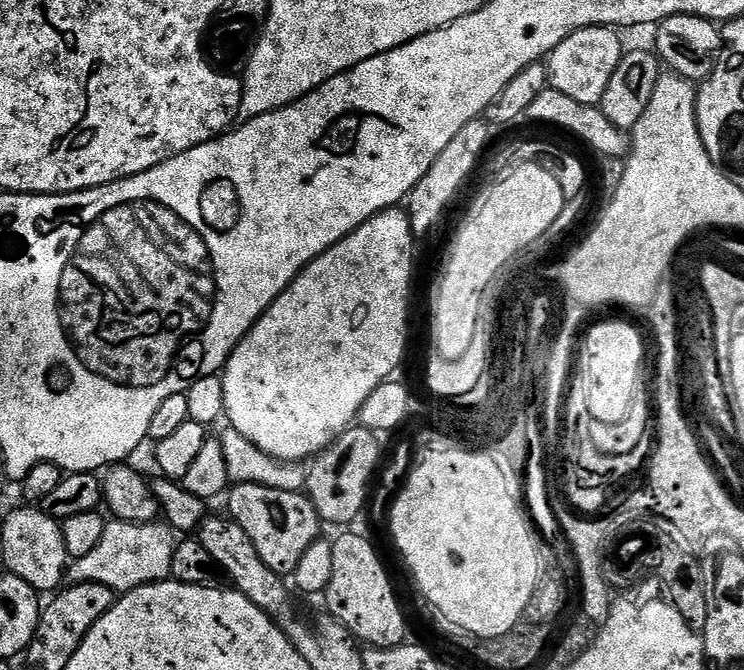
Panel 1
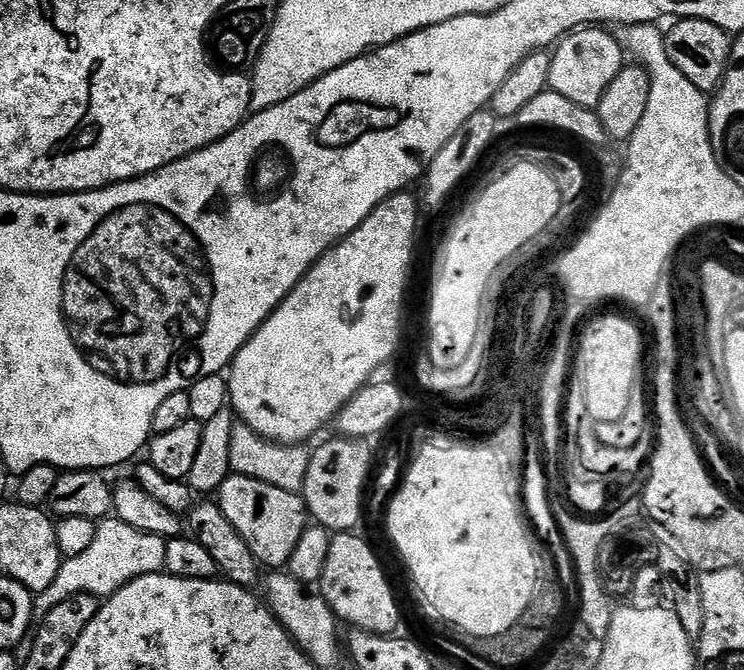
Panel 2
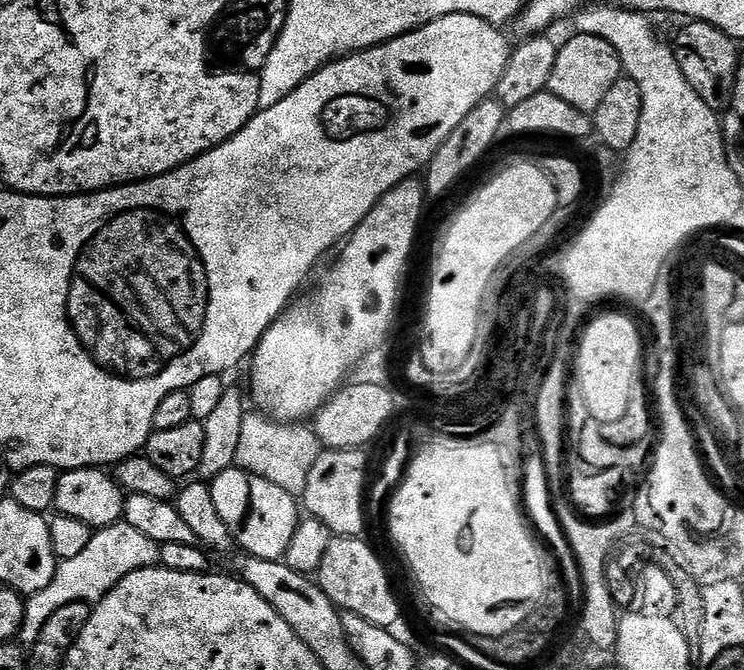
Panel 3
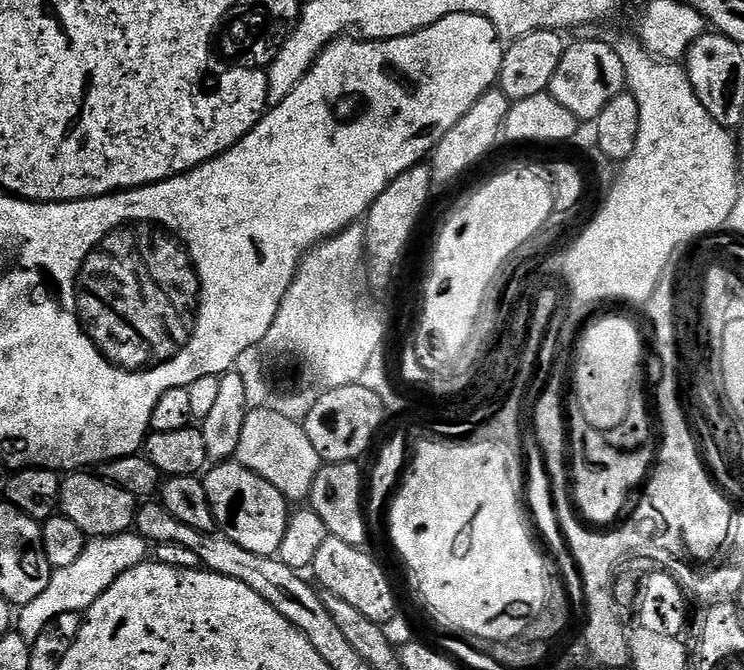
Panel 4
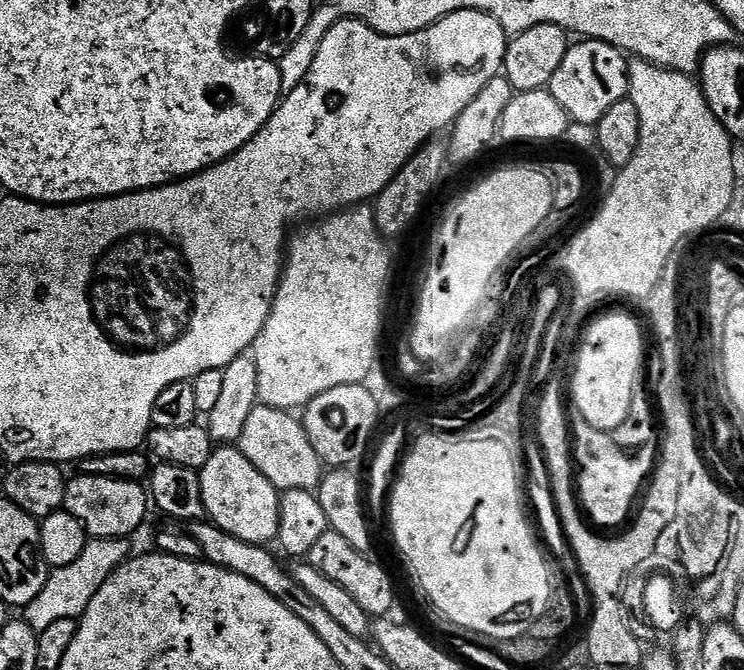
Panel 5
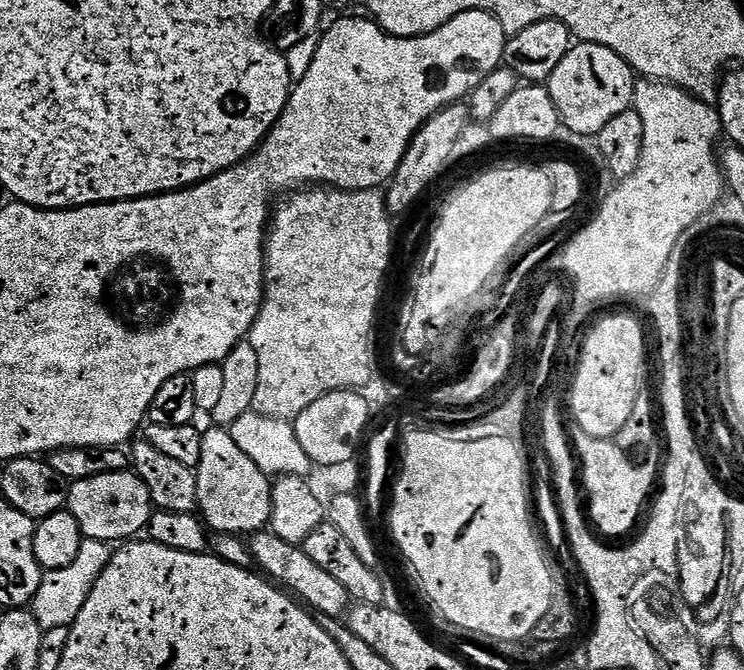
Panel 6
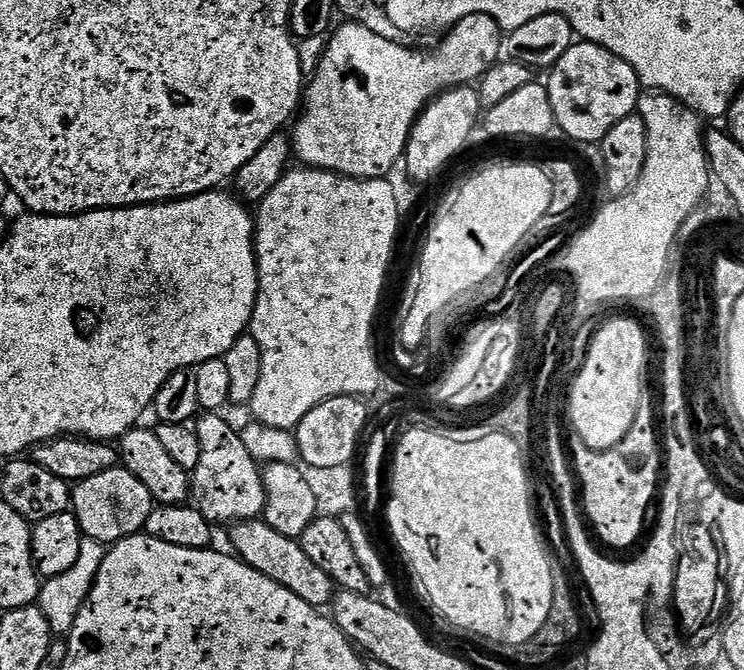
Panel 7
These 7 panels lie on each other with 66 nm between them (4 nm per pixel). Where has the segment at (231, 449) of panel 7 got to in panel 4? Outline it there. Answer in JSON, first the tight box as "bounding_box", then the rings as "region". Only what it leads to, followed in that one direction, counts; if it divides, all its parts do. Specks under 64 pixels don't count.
{"bounding_box":[203,462,290,556],"region":[[[220,462],[207,469],[203,477],[206,498],[210,498],[216,528],[245,550],[276,556],[286,535],[290,501],[258,474],[237,462]]]}

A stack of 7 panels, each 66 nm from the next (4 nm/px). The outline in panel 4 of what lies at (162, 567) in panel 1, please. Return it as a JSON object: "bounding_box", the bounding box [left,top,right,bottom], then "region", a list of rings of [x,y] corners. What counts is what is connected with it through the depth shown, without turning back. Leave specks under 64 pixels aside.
{"bounding_box":[14,530,149,642],"region":[[[135,530],[89,539],[81,556],[72,565],[55,569],[50,578],[50,586],[46,586],[46,590],[42,590],[34,602],[19,609],[14,620],[15,631],[31,642],[38,638],[38,634],[42,634],[42,630],[46,630],[50,622],[54,622],[54,618],[58,618],[58,614],[87,613],[88,608],[94,606],[94,602],[98,602],[98,598],[106,594],[110,586],[114,586],[117,578],[126,574],[126,570],[134,570],[134,566],[145,563],[149,556],[149,541]]]}

